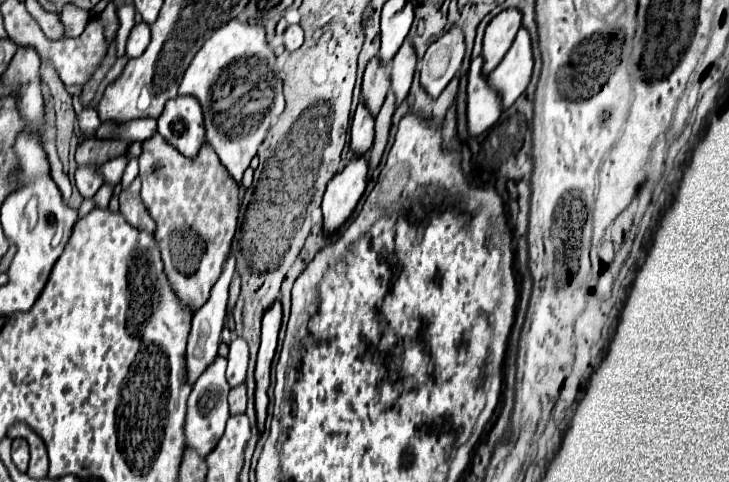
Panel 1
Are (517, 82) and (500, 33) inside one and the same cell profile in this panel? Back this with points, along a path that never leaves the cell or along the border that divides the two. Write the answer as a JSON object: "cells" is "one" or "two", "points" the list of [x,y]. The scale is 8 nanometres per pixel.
{"cells":"two","points":[[487,76],[502,62],[522,26]]}

